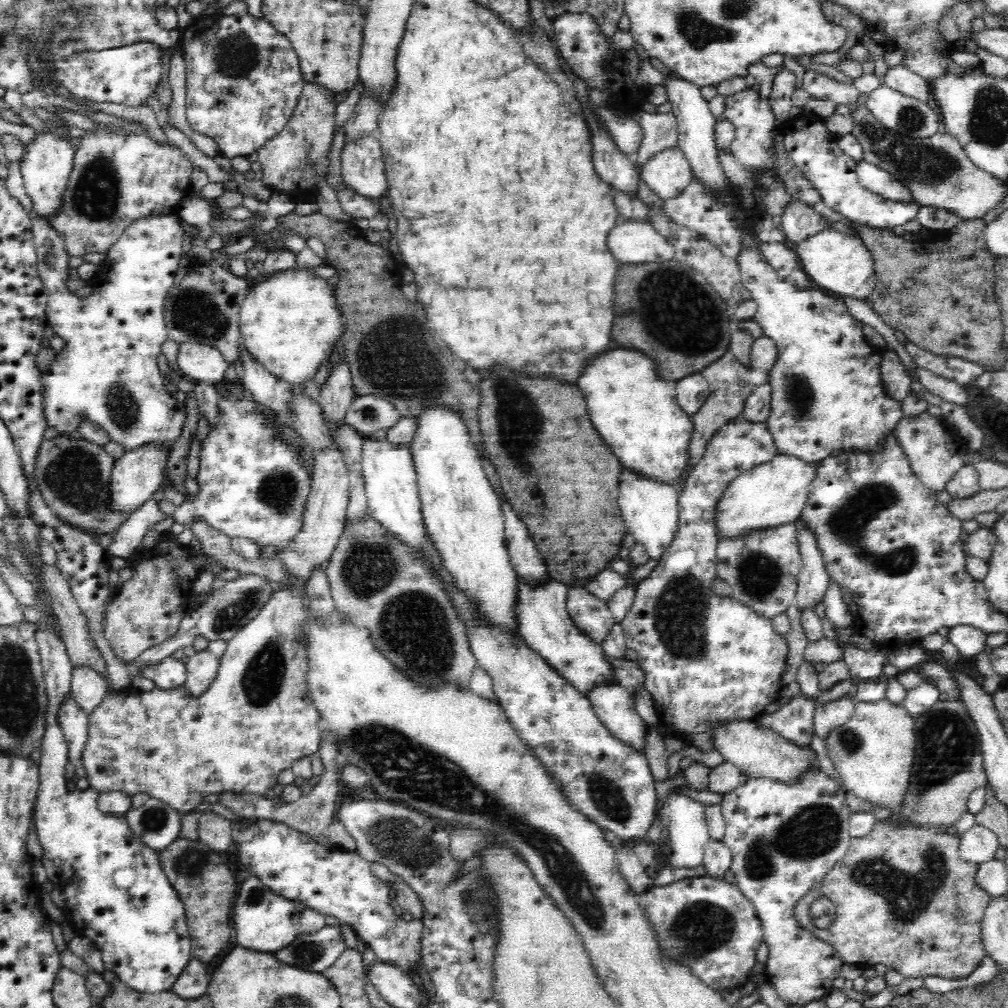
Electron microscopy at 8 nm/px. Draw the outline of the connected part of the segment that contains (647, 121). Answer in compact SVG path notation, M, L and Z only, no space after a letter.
M642 110L638 125L642 127L642 140L632 158L640 170L653 154L676 147L677 124L672 112L650 113Z

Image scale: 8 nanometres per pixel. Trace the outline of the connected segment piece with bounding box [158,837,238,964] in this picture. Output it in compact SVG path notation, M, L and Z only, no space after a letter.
M178 837L166 848L158 851L158 856L164 875L179 893L179 899L183 901L191 936L192 954L199 958L202 964L208 964L226 948L230 940L233 926L228 916L232 912L234 894L238 890L236 880L232 872L226 866L222 866L220 854L199 839L188 840Z

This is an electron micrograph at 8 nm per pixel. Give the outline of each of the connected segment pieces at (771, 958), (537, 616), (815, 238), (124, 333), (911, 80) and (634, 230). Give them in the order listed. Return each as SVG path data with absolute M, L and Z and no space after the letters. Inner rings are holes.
M814 766L793 785L784 785L782 781L767 777L749 779L744 786L732 789L723 797L720 806L726 826L722 841L731 852L729 871L736 877L734 886L752 903L762 923L763 942L769 949L765 965L766 980L774 986L784 1002L804 1007L812 1000L826 997L834 989L832 982L842 977L840 968L844 962L841 956L831 944L800 928L796 923L794 908L796 902L820 883L848 852L852 840L849 831L851 811L844 789L840 789L832 778Z
M519 578L517 582L517 604L514 611L519 636L528 647L543 657L572 687L579 689L586 696L599 682L616 682L611 669L611 659L601 645L584 635L573 623L567 609L567 585L554 579L546 580L540 585L532 585Z
M832 228L823 229L796 244L799 266L808 279L836 298L852 297L867 301L876 287L875 262L862 239L846 235Z
M178 212L170 214L159 214L154 216L143 216L142 219L136 220L130 227L124 230L120 238L109 248L107 254L108 258L105 260L100 270L97 279L91 282L92 294L88 298L79 298L67 286L70 279L70 254L66 248L66 242L62 236L50 226L49 221L44 222L40 217L32 219L32 232L34 235L34 245L37 248L37 266L39 271L39 278L44 284L44 292L48 295L48 305L45 313L49 326L54 329L55 336L64 339L66 346L62 352L57 353L52 364L49 364L47 369L41 371L44 389L44 416L50 426L54 426L59 434L68 434L72 430L76 430L84 418L89 422L96 423L104 433L108 433L108 440L116 442L122 446L123 452L130 452L132 449L140 448L141 445L147 445L152 442L163 441L166 445L167 452L171 452L172 445L181 437L183 433L184 423L186 420L186 405L182 402L180 396L172 396L169 392L164 390L162 384L162 373L158 369L158 360L156 356L160 354L160 346L168 339L168 330L166 320L164 319L163 303L166 296L171 291L176 272L179 268L179 262L182 257L182 242L184 242L184 228L181 225L182 220Z
M897 65L890 67L882 82L909 97L915 97L926 104L933 105L932 87L926 81L922 80L922 77L906 69L904 66Z
M618 220L608 234L606 244L614 259L622 264L675 259L674 247L667 241L666 234L641 220Z

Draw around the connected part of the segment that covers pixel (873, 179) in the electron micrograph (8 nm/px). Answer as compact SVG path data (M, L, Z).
M860 160L856 162L855 173L859 183L866 190L883 196L886 200L915 202L911 191L905 184L875 164Z

